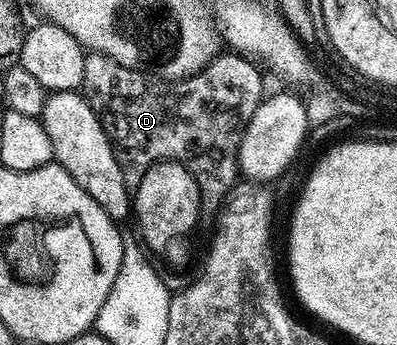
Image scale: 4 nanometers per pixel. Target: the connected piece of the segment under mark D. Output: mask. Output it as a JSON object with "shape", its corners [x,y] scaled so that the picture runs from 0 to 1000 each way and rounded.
{"shape":[[[567,154],[552,168],[531,165],[501,214],[453,226],[446,238],[421,238],[353,203],[317,197],[312,186],[292,186],[292,174],[267,157],[217,157],[204,270],[232,325],[242,325],[262,383],[277,400],[297,472],[307,478],[317,470],[315,484],[327,481],[327,516],[338,516],[338,493],[358,493],[358,481],[451,470],[489,513],[511,600],[549,603],[577,577],[582,551],[605,516],[599,432],[645,313],[665,293],[665,270],[660,272],[662,206],[607,157]]]}

